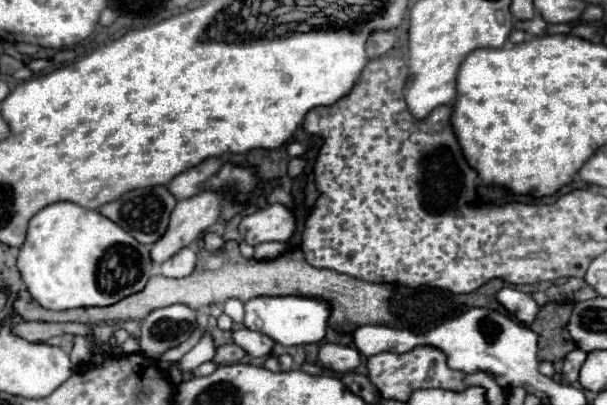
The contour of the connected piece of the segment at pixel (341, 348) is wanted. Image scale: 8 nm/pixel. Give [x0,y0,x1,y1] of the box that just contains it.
[319,343,361,373]

